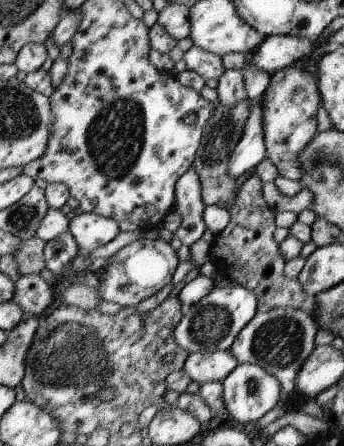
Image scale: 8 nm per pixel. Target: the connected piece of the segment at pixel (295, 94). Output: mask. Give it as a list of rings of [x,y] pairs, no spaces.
[[[294,65],[271,73],[268,90],[262,97],[262,130],[266,159],[276,167],[278,175],[301,184],[304,172],[299,156],[319,132],[316,115],[322,101],[317,77]]]

